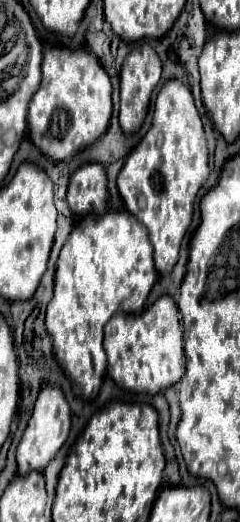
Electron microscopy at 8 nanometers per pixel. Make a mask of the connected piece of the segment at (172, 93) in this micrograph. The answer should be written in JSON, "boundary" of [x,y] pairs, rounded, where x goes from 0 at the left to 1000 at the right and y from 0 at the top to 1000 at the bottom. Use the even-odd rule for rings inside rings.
{"boundary":[[[708,151],[683,159],[650,186],[650,205],[642,205],[642,224],[633,224],[633,243],[617,255],[592,262],[592,270],[525,297],[517,320],[492,335],[492,366],[508,374],[508,385],[525,400],[617,439],[625,446],[625,466],[642,473],[642,500],[658,523],[708,523],[742,500],[742,481],[758,454],[800,427],[800,393],[817,381],[825,362],[858,351],[867,343],[867,278],[858,278],[858,259],[850,243],[825,220],[825,209],[808,201],[792,170],[750,155],[750,151]]]}

